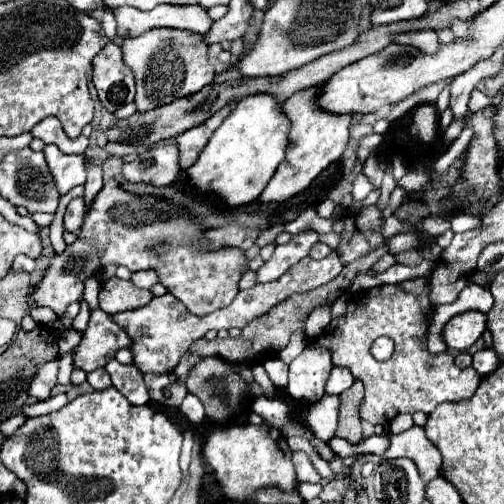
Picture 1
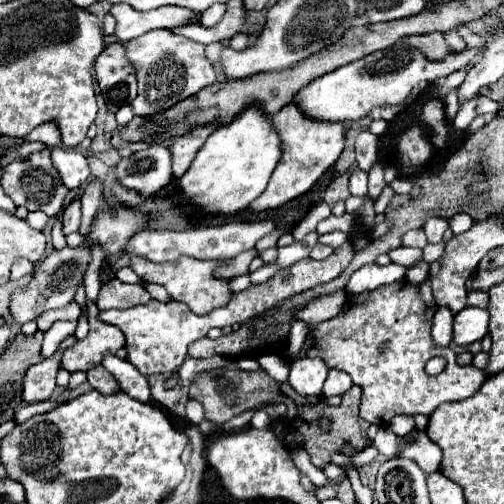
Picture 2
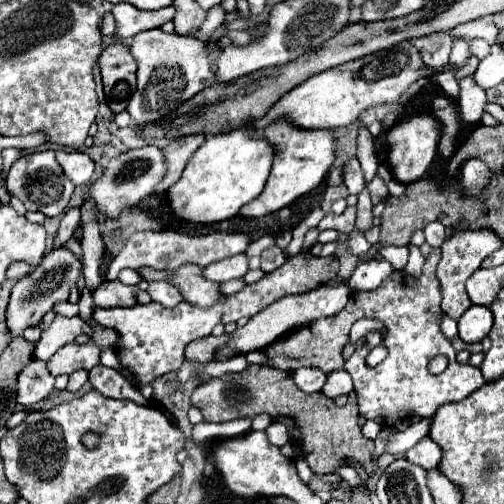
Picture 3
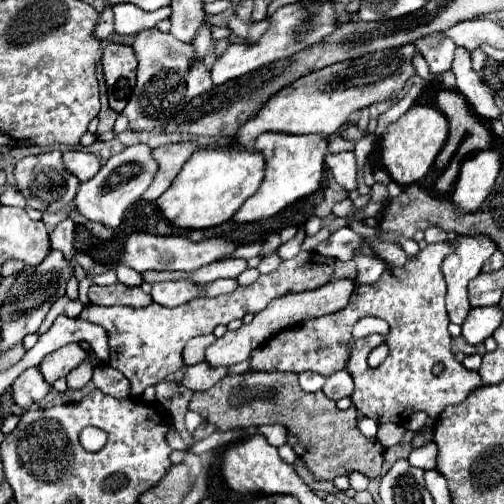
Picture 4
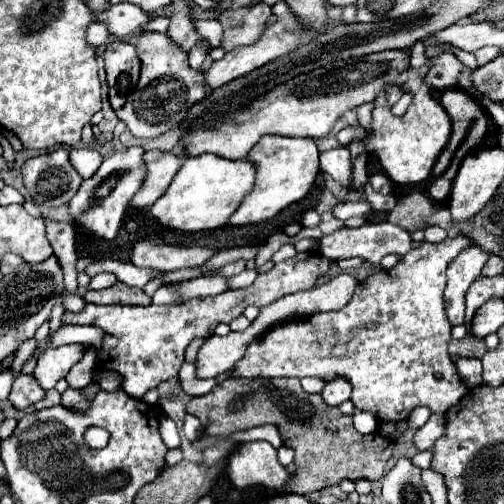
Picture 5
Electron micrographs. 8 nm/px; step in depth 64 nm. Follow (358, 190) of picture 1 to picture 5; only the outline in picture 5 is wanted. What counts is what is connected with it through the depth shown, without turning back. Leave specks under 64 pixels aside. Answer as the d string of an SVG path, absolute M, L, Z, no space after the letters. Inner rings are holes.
M336 148L320 154L322 172L330 174L340 186L348 188L352 182L352 160L348 148Z

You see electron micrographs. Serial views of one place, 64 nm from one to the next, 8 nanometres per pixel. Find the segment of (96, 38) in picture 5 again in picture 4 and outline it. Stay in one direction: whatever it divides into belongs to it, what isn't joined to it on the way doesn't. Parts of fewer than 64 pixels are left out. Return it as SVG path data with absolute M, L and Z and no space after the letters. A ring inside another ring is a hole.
M104 8L104 12L100 14L100 22L96 26L96 36L100 40L106 40L110 34L114 34L114 14L110 8Z

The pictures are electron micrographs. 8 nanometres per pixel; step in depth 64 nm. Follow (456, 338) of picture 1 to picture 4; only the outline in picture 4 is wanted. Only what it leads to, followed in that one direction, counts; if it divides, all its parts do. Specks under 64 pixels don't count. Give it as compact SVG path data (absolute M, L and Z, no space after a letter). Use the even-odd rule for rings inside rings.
M484 306L484 308L474 308L468 312L464 324L462 324L462 336L468 344L480 344L492 332L498 328L502 322L502 312L498 306Z

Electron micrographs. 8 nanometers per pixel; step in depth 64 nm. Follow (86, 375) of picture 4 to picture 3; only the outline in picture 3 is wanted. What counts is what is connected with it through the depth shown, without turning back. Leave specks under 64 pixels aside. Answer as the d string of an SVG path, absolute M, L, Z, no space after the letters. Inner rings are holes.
M78 370L78 372L70 374L70 382L68 382L66 390L68 390L68 392L76 392L76 390L80 390L80 388L82 388L82 384L84 384L86 380L88 380L88 372Z

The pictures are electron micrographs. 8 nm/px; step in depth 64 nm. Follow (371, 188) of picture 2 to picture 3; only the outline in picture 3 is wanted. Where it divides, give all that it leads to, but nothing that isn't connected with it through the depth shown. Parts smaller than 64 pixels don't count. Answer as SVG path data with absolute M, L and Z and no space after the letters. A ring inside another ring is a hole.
M376 174L374 178L372 178L372 182L368 184L368 190L370 190L370 194L372 194L372 204L378 204L386 194L388 194L388 188L386 188L386 184L384 184L384 180Z

